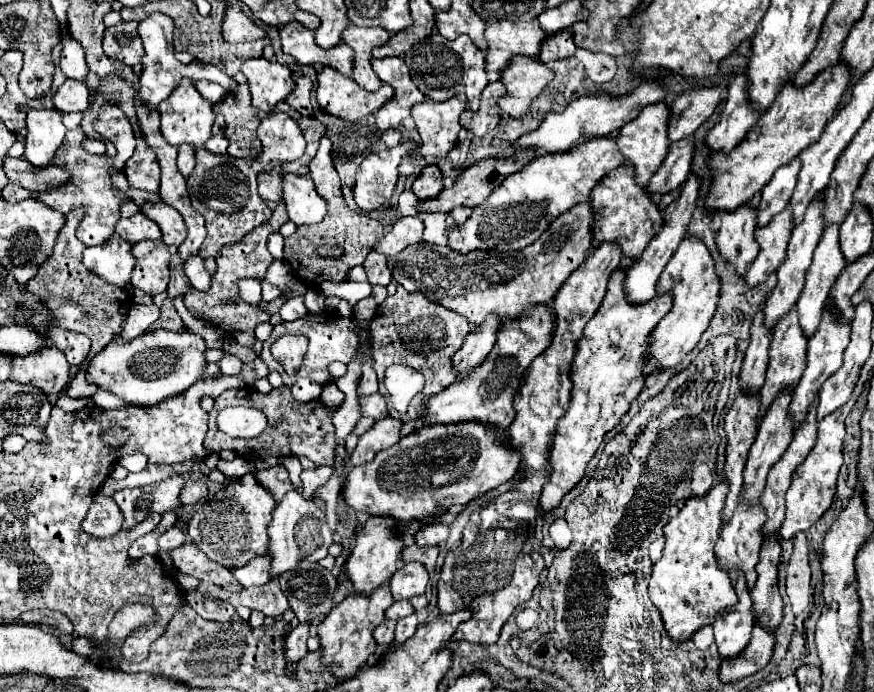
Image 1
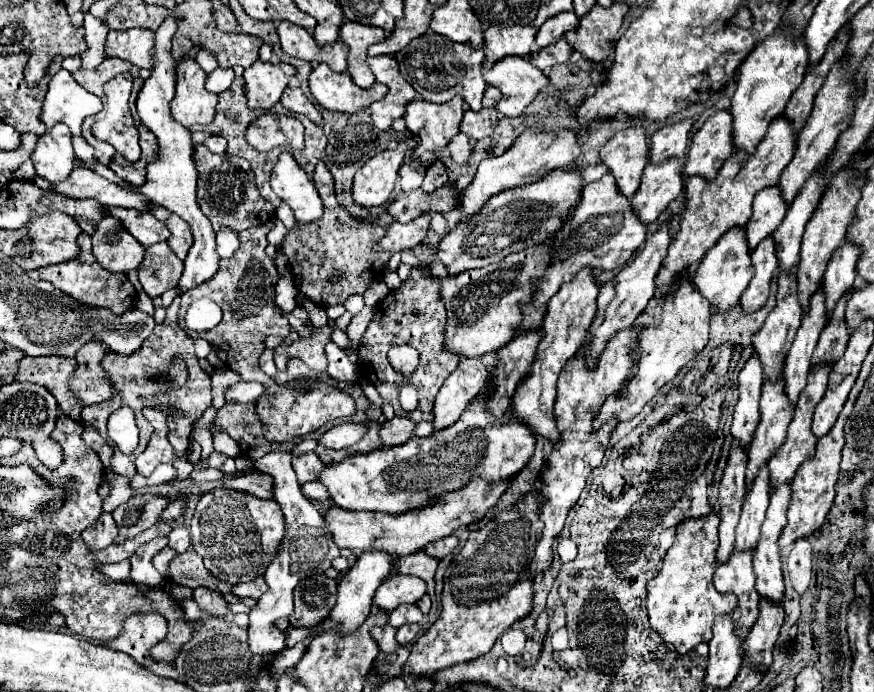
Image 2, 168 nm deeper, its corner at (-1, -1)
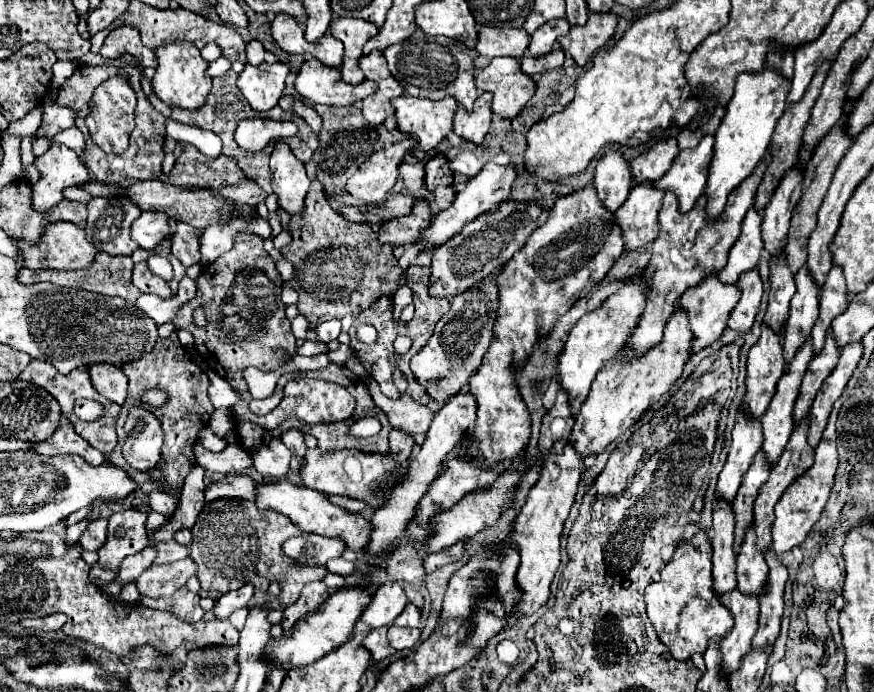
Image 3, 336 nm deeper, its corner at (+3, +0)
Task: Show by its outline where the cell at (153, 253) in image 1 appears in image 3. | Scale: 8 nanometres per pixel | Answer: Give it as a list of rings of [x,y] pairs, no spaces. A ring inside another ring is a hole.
[[[140,261],[140,263],[134,265],[132,283],[134,283],[142,293],[154,293],[154,295],[160,295],[160,297],[164,297],[164,299],[172,295],[168,281],[164,281],[164,279],[158,277],[158,275],[154,275],[154,273],[148,269],[148,263],[146,263],[146,261]]]

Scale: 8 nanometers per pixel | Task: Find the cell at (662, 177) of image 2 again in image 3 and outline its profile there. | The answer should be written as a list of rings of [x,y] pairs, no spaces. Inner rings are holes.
[[[640,183],[630,191],[626,203],[614,213],[616,225],[620,225],[624,233],[626,251],[636,251],[656,239],[662,197],[664,191],[654,189],[652,183]]]

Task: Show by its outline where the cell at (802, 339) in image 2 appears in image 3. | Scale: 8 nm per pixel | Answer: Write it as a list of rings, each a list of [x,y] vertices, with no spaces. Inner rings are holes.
[[[810,339],[800,347],[796,353],[796,359],[792,359],[788,371],[778,383],[776,395],[772,397],[772,403],[762,419],[762,433],[764,433],[764,443],[762,443],[762,453],[768,463],[768,467],[774,467],[776,461],[780,459],[794,423],[792,423],[792,405],[796,401],[798,389],[800,389],[800,379],[804,377],[804,371],[812,359],[812,347]]]

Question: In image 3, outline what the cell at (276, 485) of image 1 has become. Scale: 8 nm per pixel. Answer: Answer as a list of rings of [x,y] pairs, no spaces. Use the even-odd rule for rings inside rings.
[[[226,475],[224,479],[210,483],[206,489],[206,503],[216,499],[248,499],[254,501],[256,497],[256,481],[246,475]]]

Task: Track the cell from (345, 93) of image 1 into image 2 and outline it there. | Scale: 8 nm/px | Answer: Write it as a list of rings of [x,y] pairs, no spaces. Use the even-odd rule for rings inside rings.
[[[318,64],[310,74],[310,92],[320,106],[332,112],[356,114],[362,112],[376,100],[382,100],[388,94],[384,84],[374,84],[368,90],[358,88],[348,72],[332,72],[326,64]]]

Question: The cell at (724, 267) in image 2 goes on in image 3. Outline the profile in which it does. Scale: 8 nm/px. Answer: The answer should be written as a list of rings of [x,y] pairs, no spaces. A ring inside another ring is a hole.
[[[712,275],[712,279],[704,279],[704,283],[700,283],[700,287],[690,287],[678,299],[680,309],[684,309],[690,317],[690,329],[694,335],[692,353],[698,353],[704,347],[710,347],[714,341],[720,339],[722,331],[726,329],[728,315],[730,315],[732,307],[738,303],[738,297],[740,297],[740,291],[736,291],[736,287],[722,287],[722,283]]]

